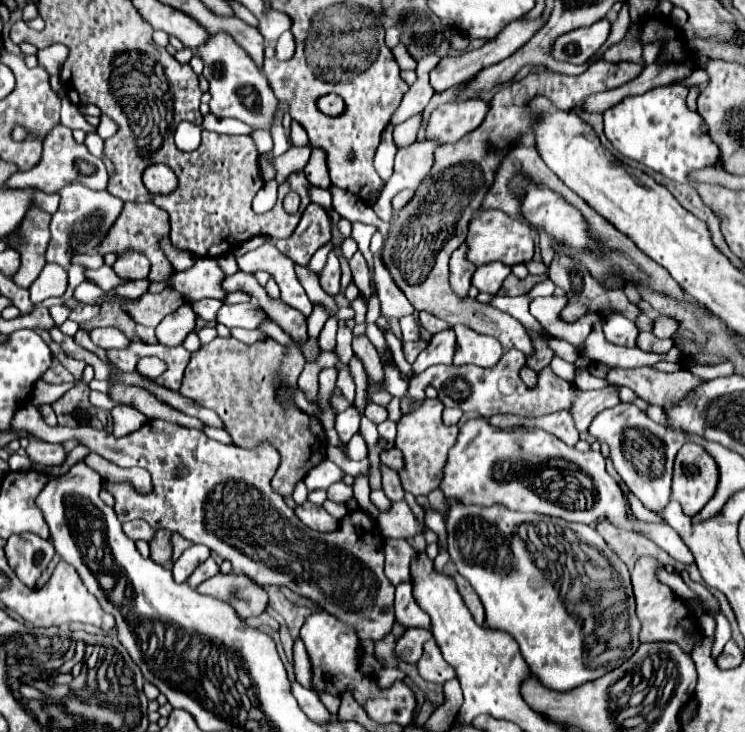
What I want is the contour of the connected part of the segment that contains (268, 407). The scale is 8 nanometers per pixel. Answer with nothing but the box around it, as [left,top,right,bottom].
[180,337,326,499]

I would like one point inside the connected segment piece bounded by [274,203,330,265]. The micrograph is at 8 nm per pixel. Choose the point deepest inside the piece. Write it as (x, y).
(310, 235)

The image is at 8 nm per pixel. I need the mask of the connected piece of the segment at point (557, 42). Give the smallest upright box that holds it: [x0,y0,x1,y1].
[552,19,610,65]

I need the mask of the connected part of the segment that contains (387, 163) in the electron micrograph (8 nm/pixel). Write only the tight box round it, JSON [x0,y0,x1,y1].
[374,125,396,181]

